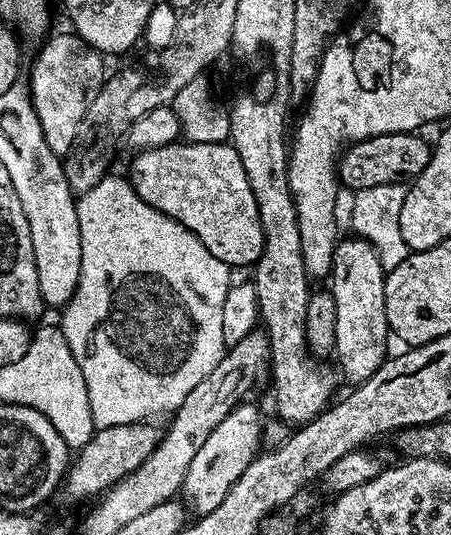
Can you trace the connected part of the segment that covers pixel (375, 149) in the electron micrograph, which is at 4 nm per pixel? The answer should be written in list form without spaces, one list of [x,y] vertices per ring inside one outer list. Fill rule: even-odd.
[[[385,133],[355,141],[345,146],[344,152],[336,162],[336,177],[350,188],[350,191],[381,184],[409,183],[428,167],[432,152],[431,142],[414,133]],[[342,180],[342,181],[341,181]]]

